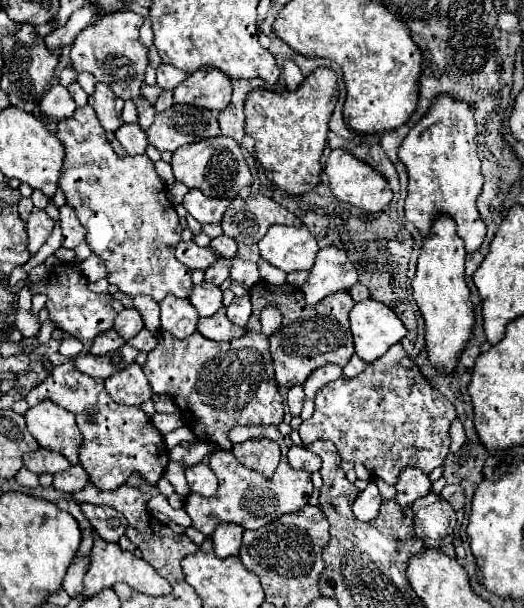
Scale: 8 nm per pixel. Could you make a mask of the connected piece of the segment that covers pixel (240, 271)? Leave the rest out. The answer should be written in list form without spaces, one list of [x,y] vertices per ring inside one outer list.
[[[239,258],[233,260],[231,264],[231,278],[233,280],[239,280],[239,282],[245,282],[245,286],[253,286],[259,282],[259,270],[257,270],[257,264],[255,262],[243,262]]]

